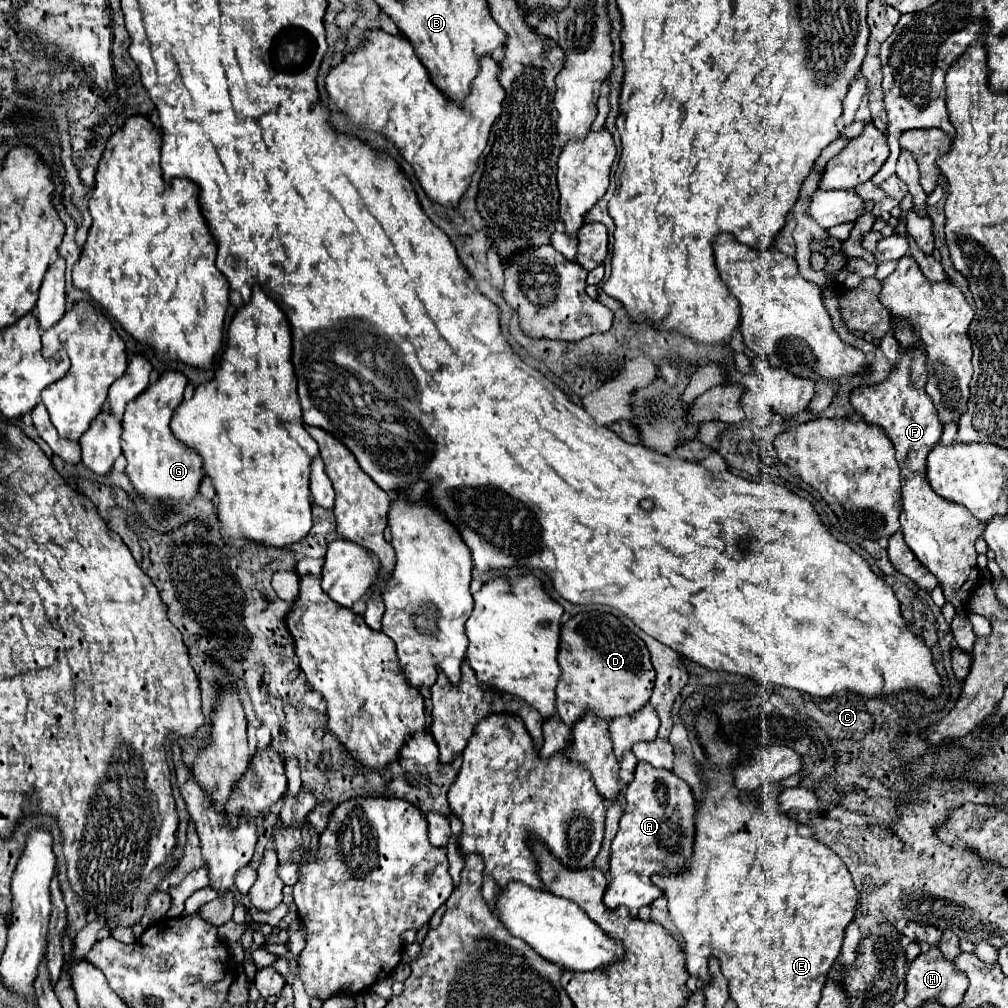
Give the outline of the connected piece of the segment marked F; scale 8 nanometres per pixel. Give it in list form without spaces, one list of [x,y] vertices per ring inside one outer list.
[[[901,350],[901,362],[899,366],[895,366],[889,374],[889,378],[879,384],[879,386],[869,386],[869,388],[857,388],[851,392],[851,406],[855,408],[855,412],[871,426],[879,426],[883,428],[883,432],[889,436],[889,440],[893,442],[895,450],[897,450],[897,462],[901,468],[901,490],[903,490],[903,510],[901,510],[901,532],[903,538],[907,542],[907,546],[915,552],[915,556],[919,558],[919,562],[939,580],[945,600],[951,602],[957,610],[957,614],[965,614],[967,616],[967,602],[973,596],[973,590],[977,590],[977,586],[981,586],[983,578],[981,572],[977,568],[977,550],[975,550],[975,542],[983,536],[985,532],[985,522],[973,518],[963,506],[953,504],[943,500],[941,496],[937,496],[933,492],[933,488],[929,486],[925,472],[927,472],[927,456],[933,450],[933,446],[939,442],[943,426],[937,418],[937,410],[933,406],[933,402],[929,400],[927,392],[925,392],[925,378],[927,378],[927,358],[923,350]]]

